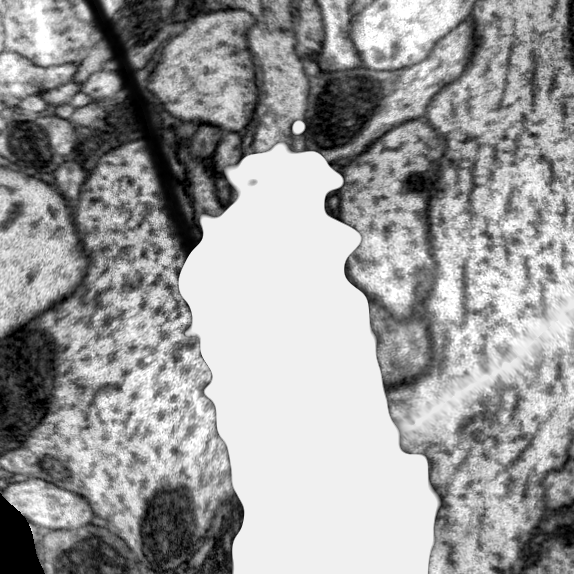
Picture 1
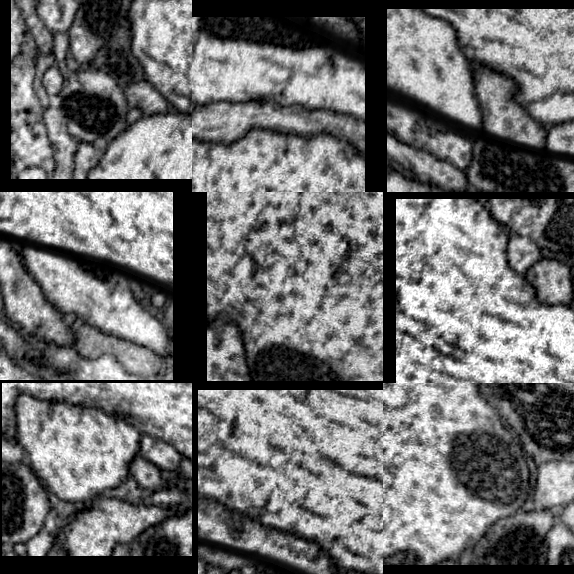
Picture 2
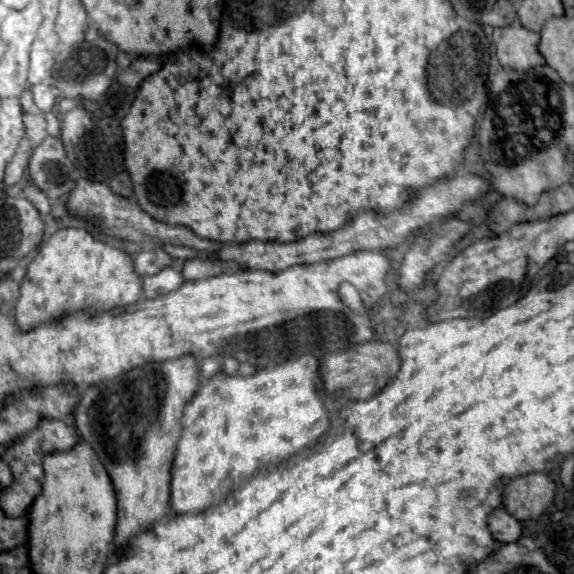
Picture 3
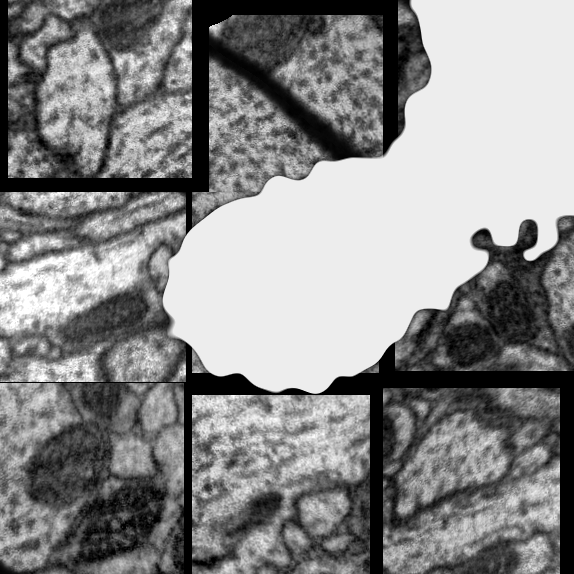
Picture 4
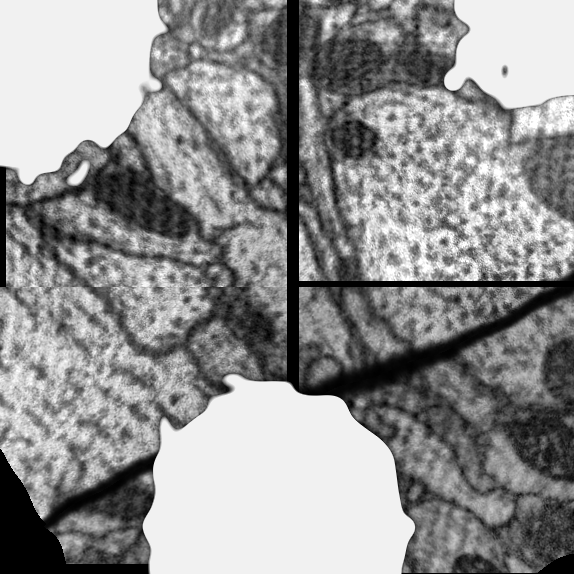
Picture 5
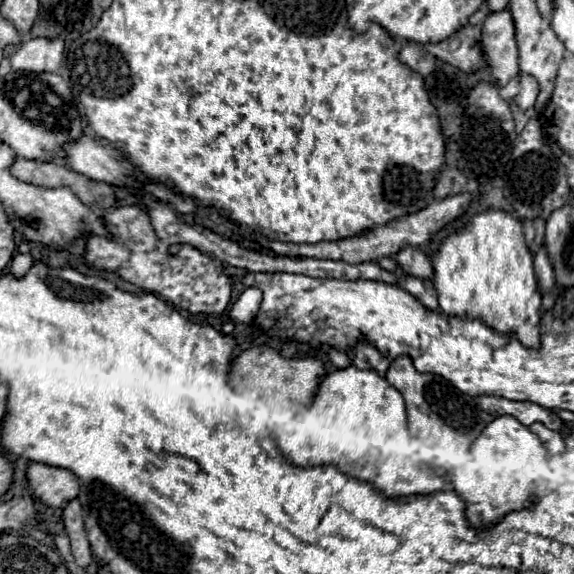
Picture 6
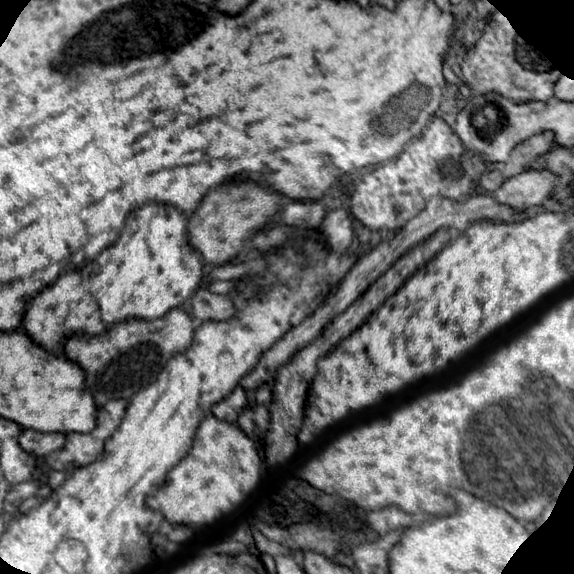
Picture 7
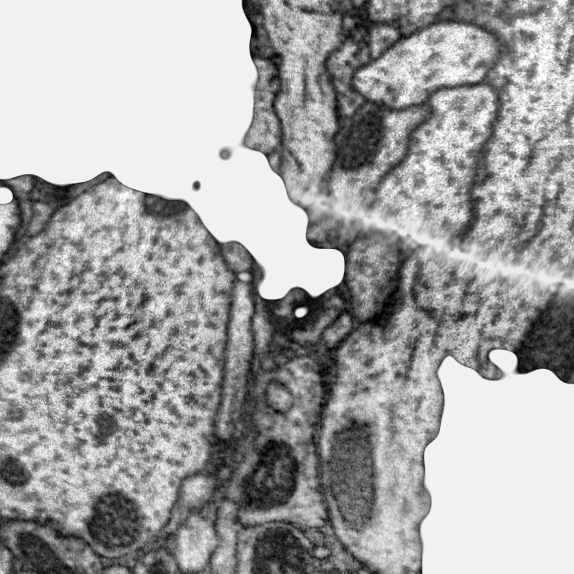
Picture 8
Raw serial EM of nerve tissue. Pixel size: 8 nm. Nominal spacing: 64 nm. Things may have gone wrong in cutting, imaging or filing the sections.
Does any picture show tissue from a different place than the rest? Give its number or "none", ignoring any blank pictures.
none

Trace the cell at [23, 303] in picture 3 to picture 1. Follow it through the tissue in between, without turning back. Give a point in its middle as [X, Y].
[205, 72]

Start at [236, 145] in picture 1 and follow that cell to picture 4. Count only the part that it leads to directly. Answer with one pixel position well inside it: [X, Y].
[532, 460]

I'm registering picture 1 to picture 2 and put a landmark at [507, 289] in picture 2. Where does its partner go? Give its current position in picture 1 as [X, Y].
[550, 436]

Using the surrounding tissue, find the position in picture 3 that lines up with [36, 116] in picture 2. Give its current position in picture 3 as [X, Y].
[21, 65]

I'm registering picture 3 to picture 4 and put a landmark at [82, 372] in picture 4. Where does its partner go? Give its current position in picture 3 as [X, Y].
[285, 383]

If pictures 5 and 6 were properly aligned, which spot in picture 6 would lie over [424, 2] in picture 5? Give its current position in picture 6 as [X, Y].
[510, 63]

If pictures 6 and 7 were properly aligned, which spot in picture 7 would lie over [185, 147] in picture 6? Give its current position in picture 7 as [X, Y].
[486, 278]

